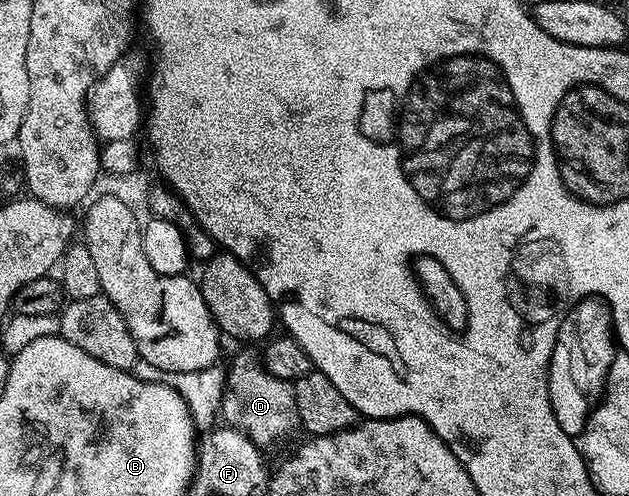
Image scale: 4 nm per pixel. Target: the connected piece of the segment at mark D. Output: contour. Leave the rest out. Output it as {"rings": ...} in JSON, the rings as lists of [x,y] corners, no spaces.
{"rings":[[[243,349],[227,365],[227,386],[221,403],[220,416],[228,425],[243,431],[254,444],[262,449],[297,429],[298,407],[295,405],[294,382],[275,378],[266,371],[256,349]]]}

